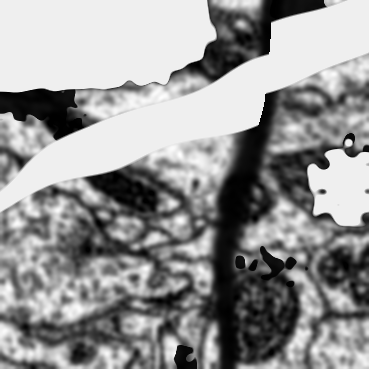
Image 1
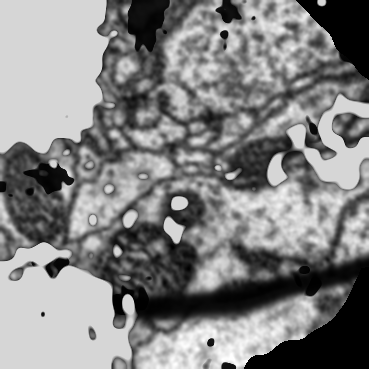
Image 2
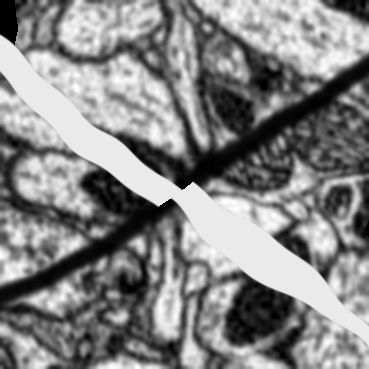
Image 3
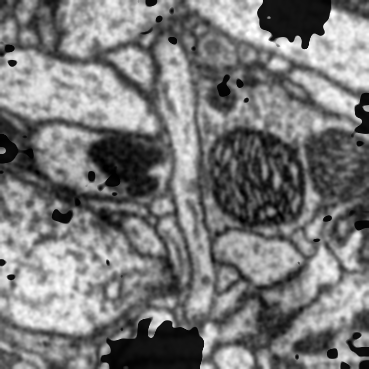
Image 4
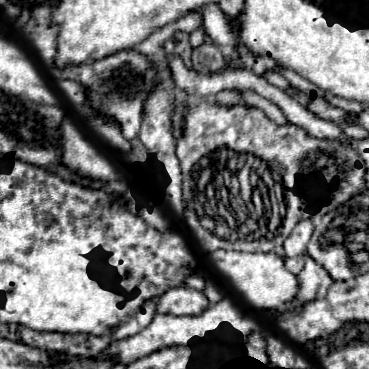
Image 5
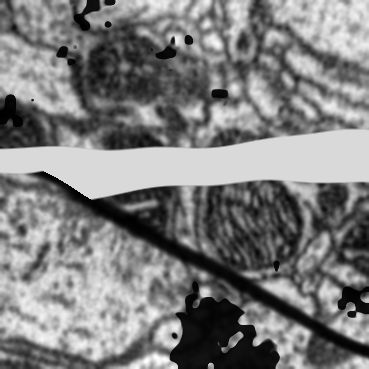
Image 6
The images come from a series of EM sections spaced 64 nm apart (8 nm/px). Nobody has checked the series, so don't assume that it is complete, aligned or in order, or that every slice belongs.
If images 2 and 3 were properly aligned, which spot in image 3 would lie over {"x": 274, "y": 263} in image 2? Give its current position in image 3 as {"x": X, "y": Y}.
{"x": 182, "y": 88}

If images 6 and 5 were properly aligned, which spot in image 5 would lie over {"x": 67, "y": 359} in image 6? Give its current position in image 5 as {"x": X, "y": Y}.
{"x": 67, "y": 339}

